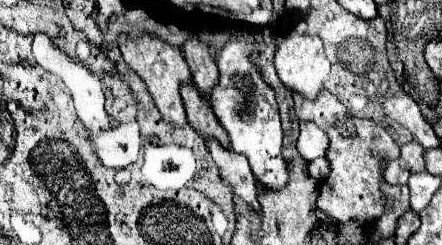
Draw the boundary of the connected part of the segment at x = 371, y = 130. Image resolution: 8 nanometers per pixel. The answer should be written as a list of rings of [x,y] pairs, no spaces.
[[[321,91],[317,101],[305,101],[295,97],[295,113],[299,121],[313,121],[329,137],[325,159],[329,163],[329,175],[319,183],[317,209],[329,215],[335,223],[359,221],[361,225],[373,225],[377,217],[385,213],[387,197],[381,191],[383,163],[399,157],[399,147],[391,135],[369,119],[351,117],[345,113],[345,105],[339,103],[329,91]]]

